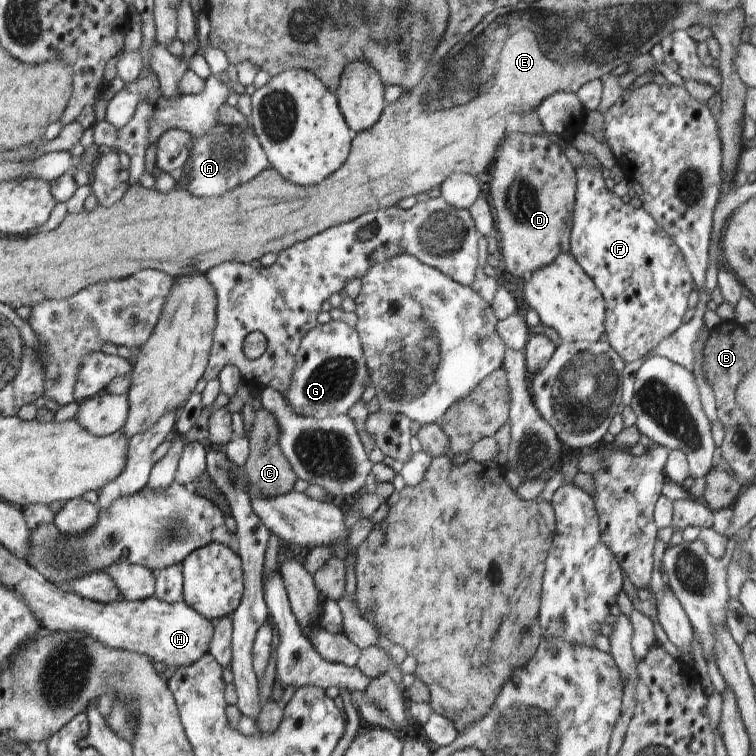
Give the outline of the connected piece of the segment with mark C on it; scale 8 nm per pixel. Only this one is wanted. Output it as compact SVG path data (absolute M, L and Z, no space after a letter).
M264 407L257 410L247 437L249 440L249 457L241 466L249 490L257 497L275 497L288 494L293 490L294 483L298 479L278 446L278 437L279 428L276 417Z

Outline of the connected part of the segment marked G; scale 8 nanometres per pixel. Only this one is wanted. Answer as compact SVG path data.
M344 321L318 324L303 337L295 354L291 385L285 394L290 408L303 417L335 417L346 415L361 400L371 378L365 363L362 343L356 329Z

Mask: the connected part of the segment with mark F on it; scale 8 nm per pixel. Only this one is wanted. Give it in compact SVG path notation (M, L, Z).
M579 165L576 168L576 190L575 190L575 205L573 208L573 227L571 230L570 254L574 255L576 262L580 268L594 281L596 288L602 293L606 305L605 314L605 331L608 334L608 343L612 350L622 358L625 363L631 363L638 359L646 359L649 352L663 339L668 338L678 327L683 323L683 316L687 310L688 296L692 290L696 289L692 275L686 266L682 256L682 251L674 244L669 234L654 220L654 217L646 212L642 207L634 208L630 203L624 201L615 195L615 192L608 190L602 178L601 169L595 169L592 165Z

